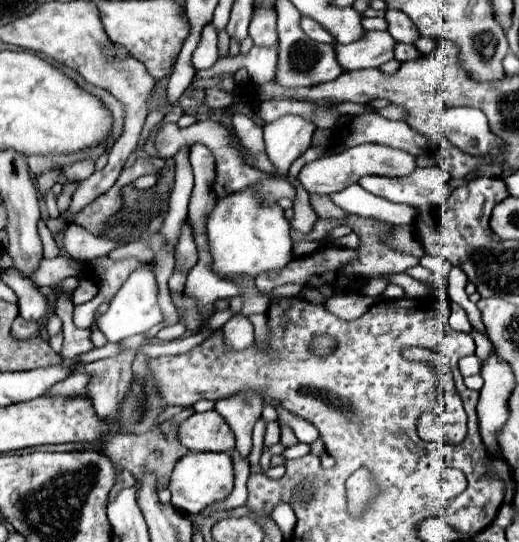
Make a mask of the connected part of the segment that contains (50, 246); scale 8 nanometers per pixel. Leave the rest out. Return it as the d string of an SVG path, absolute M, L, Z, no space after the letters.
M40 221L40 237L42 237L42 243L44 243L44 257L46 259L52 259L52 257L58 257L60 255L60 249L58 249L58 245L56 245L56 241L54 241L54 237L52 237L52 233L50 231L46 231L46 227L44 227L44 223Z

